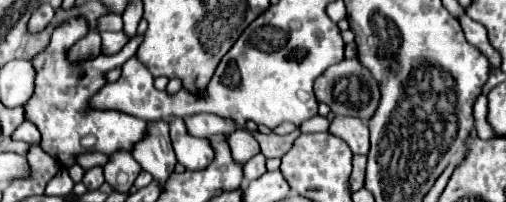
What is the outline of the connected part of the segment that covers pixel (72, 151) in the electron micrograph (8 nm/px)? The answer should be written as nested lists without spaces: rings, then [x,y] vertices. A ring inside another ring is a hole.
[[[70,19],[54,31],[50,45],[32,59],[36,67],[36,91],[34,91],[34,97],[24,105],[26,119],[32,121],[42,133],[40,147],[66,169],[76,163],[76,157],[80,153],[95,151],[112,155],[116,151],[132,151],[132,147],[138,141],[142,141],[148,133],[148,123],[138,117],[118,113],[118,111],[88,109],[90,95],[107,83],[105,74],[116,67],[121,67],[136,53],[136,45],[142,43],[142,35],[136,35],[134,39],[130,39],[128,45],[116,55],[110,55],[110,57],[100,55],[76,67],[68,61],[66,55],[68,55],[68,49],[84,35],[86,35],[84,19]],[[106,63],[109,63],[109,68],[99,68],[106,67],[104,66]]]

